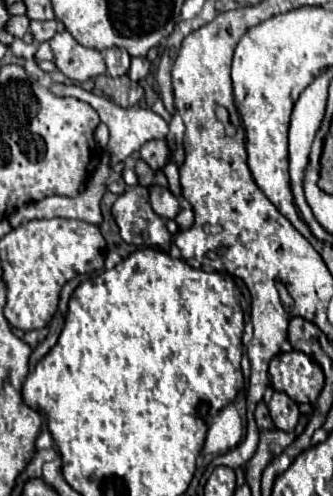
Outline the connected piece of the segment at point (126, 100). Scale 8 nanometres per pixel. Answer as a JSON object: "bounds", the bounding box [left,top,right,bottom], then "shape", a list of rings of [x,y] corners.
{"bounds":[94,75,144,107],"shape":[[[98,75],[94,79],[96,89],[108,95],[114,103],[120,107],[130,107],[138,103],[144,97],[143,88],[129,79],[127,75],[112,79],[108,75]]]}

